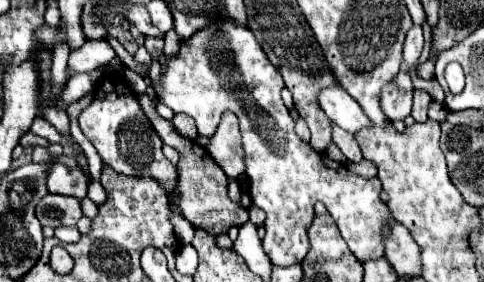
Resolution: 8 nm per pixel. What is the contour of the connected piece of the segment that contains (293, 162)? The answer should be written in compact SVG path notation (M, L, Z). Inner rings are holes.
M232 20L212 22L204 30L196 32L192 38L184 40L180 46L180 52L172 58L168 58L168 70L160 76L158 82L158 98L166 106L170 106L174 112L190 114L196 120L198 134L200 136L212 136L218 128L222 112L230 110L240 118L240 130L244 138L244 152L246 152L246 178L250 182L250 198L256 206L260 206L266 212L266 236L262 240L264 252L272 260L274 266L290 266L296 262L302 262L308 254L308 228L312 224L314 204L322 202L334 222L338 224L338 230L342 238L346 240L350 252L360 260L372 260L384 256L384 226L392 218L388 212L388 206L380 200L382 184L378 178L362 178L352 174L344 164L330 160L326 154L312 152L310 144L304 144L296 132L294 132L294 120L286 108L286 104L280 98L280 92L284 88L284 80L280 72L270 64L264 50L256 42L254 34L238 24L232 24Z

